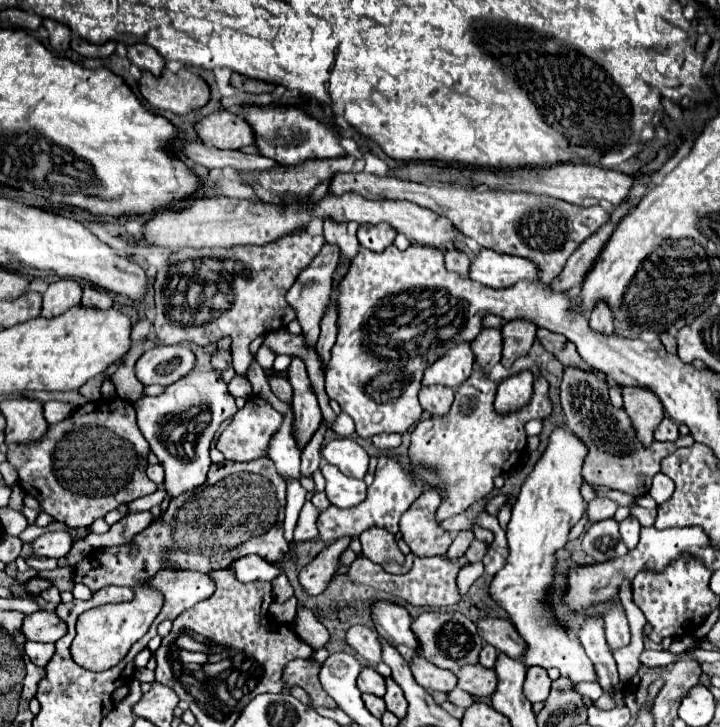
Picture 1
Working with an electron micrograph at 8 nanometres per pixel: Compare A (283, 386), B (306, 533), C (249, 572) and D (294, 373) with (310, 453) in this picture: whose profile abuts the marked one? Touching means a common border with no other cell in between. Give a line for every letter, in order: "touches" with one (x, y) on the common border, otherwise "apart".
A: apart
B: apart
C: apart
D: touches (312, 436)

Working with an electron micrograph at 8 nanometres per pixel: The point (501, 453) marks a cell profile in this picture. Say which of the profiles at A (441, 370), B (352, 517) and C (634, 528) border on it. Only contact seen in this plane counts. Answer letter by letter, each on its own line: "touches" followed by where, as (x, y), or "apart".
A: touches (467, 379)
B: touches (420, 479)
C: apart

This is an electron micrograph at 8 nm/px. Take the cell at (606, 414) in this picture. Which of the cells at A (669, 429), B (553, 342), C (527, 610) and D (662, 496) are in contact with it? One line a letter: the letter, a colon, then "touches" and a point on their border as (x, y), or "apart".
A: touches (667, 440)
B: touches (579, 367)
C: touches (583, 444)
D: touches (652, 480)

